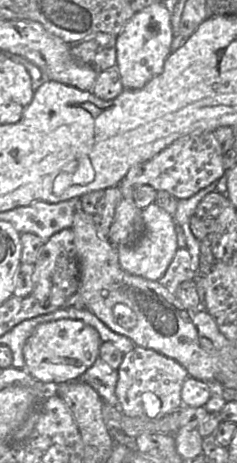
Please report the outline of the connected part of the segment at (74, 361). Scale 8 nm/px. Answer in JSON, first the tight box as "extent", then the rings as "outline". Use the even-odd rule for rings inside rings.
{"extent":[23,319,101,385],"outline":[[[60,319],[39,324],[23,347],[25,369],[45,385],[78,380],[99,358],[101,343],[97,330],[80,320]]]}

